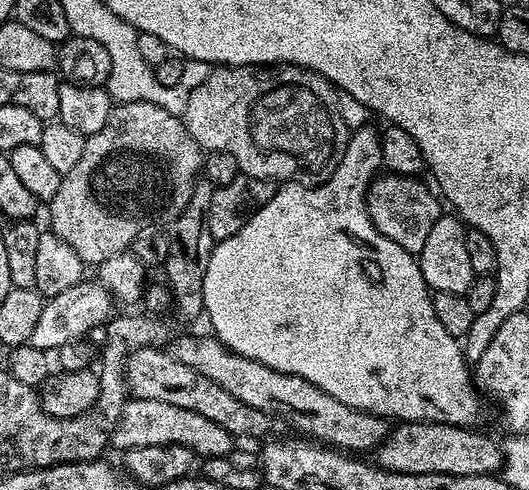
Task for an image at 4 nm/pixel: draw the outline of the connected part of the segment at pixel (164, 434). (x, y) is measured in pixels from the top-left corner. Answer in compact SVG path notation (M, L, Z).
M132 399L124 404L115 423L113 440L116 445L119 443L123 444L122 446L180 444L199 458L228 457L233 449L233 438L229 430L221 430L217 422L209 422L209 418L201 418L201 414L193 414L193 410L185 410L181 406L169 406L169 402L152 400Z

